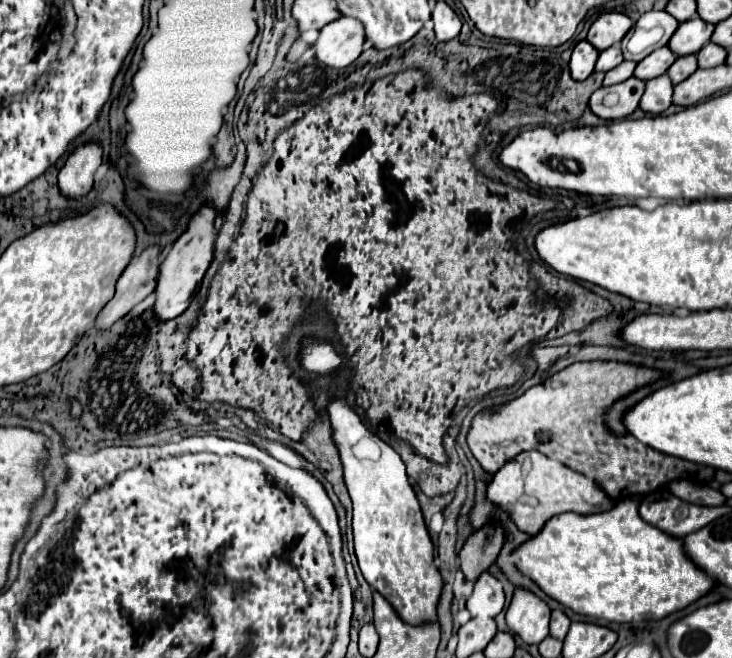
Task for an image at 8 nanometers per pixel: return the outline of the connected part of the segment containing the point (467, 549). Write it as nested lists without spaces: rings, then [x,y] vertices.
[[[483,527],[475,531],[459,551],[459,563],[465,579],[475,583],[479,575],[493,565],[497,553],[501,551],[501,545],[503,545],[503,527],[495,529]]]

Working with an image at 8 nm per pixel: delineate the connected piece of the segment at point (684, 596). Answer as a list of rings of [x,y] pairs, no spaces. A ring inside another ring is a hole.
[[[635,497],[595,515],[555,515],[537,535],[513,549],[511,559],[521,575],[537,583],[557,603],[577,615],[611,623],[663,619],[713,587],[707,575],[699,575],[683,559],[677,537],[649,527],[639,517]]]

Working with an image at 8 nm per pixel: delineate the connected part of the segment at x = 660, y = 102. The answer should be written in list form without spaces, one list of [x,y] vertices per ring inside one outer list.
[[[659,75],[655,79],[645,81],[645,93],[641,97],[639,107],[645,113],[661,113],[671,105],[671,79],[667,75]]]

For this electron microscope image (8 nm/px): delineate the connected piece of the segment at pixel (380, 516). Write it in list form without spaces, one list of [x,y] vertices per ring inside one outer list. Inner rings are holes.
[[[329,399],[327,415],[331,419],[333,443],[339,451],[339,459],[343,463],[343,481],[347,485],[349,497],[353,501],[353,537],[355,537],[355,555],[359,561],[359,569],[367,583],[379,591],[403,619],[417,625],[423,621],[437,621],[437,601],[441,595],[443,579],[433,565],[433,543],[429,539],[427,527],[423,523],[423,515],[419,509],[419,501],[411,483],[407,481],[405,465],[401,457],[377,435],[373,435],[359,415],[347,405],[345,399]]]

